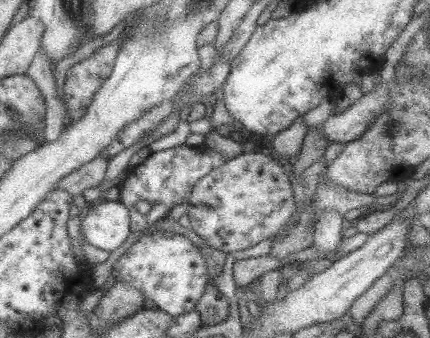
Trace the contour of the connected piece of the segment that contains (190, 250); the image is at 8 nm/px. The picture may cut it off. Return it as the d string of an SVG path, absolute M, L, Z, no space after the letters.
M158 231L153 232L152 235L145 236L140 238L128 251L115 263L113 267L113 271L111 273L118 281L117 284L122 285L122 283L126 283L126 285L133 285L137 287L140 291L145 293L145 296L157 305L157 308L160 310L165 310L165 312L172 314L173 316L180 316L184 313L191 312L196 309L196 305L200 302L201 297L204 296L205 289L208 288L209 275L207 271L207 261L205 261L205 257L201 255L201 251L199 251L198 247L191 242L187 237L183 235L176 235L175 233L171 233L170 231Z

